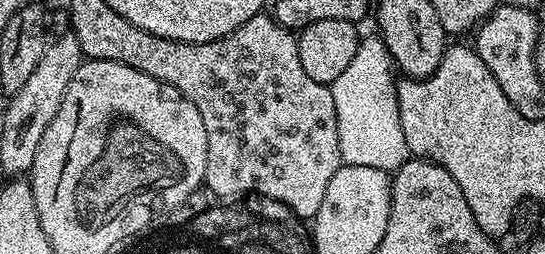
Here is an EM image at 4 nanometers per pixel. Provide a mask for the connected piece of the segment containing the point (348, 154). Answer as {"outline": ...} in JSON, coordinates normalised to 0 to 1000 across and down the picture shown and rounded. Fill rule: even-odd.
{"outline":[[[681,134],[679,146],[659,154],[657,193],[653,197],[653,228],[646,228],[646,244],[639,244],[637,268],[624,287],[624,307],[617,307],[613,327],[606,335],[609,354],[609,386],[617,402],[617,496],[620,500],[620,539],[624,543],[624,606],[628,610],[629,646],[644,646],[646,654],[683,654],[690,669],[705,669],[712,681],[725,681],[736,646],[754,626],[749,591],[749,559],[741,559],[741,512],[734,512],[734,433],[730,429],[730,335],[727,327],[727,256],[723,232],[716,220],[716,201],[705,181],[699,142]]]}

